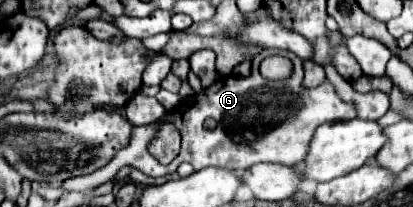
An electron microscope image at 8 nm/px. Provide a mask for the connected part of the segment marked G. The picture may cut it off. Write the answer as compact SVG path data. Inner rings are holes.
M262 50L252 60L252 74L248 78L240 78L240 76L238 78L236 76L218 78L210 88L202 90L200 96L192 94L190 98L182 100L182 104L174 112L164 114L160 120L152 124L134 126L130 144L118 150L116 156L100 170L96 170L90 176L82 176L84 180L80 182L80 188L86 190L86 188L94 188L94 186L108 182L124 166L132 166L144 172L146 176L166 176L166 174L176 172L176 168L182 162L190 162L194 170L202 170L208 166L244 170L258 162L274 162L274 164L284 164L284 166L300 164L306 158L308 142L320 124L336 122L336 120L352 120L356 118L356 110L352 104L346 104L338 98L338 94L334 92L328 80L316 88L304 88L302 86L302 78L304 78L302 58L286 50L276 50L272 54L288 56L294 62L296 74L292 74L286 80L278 80L278 82L262 78L258 72L258 66L262 58L270 56ZM166 122L174 124L178 132L182 134L182 150L168 166L162 166L148 152L148 146L156 130Z

